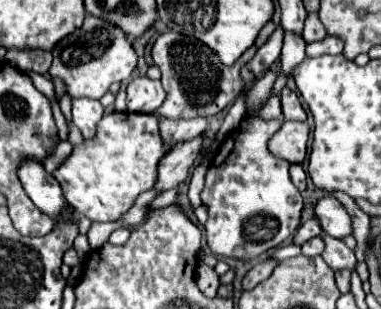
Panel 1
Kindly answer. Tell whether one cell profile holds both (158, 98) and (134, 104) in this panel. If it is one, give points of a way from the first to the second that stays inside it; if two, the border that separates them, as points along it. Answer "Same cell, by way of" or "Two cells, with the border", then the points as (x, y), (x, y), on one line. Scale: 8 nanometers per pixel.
Same cell, by way of (137, 101)

